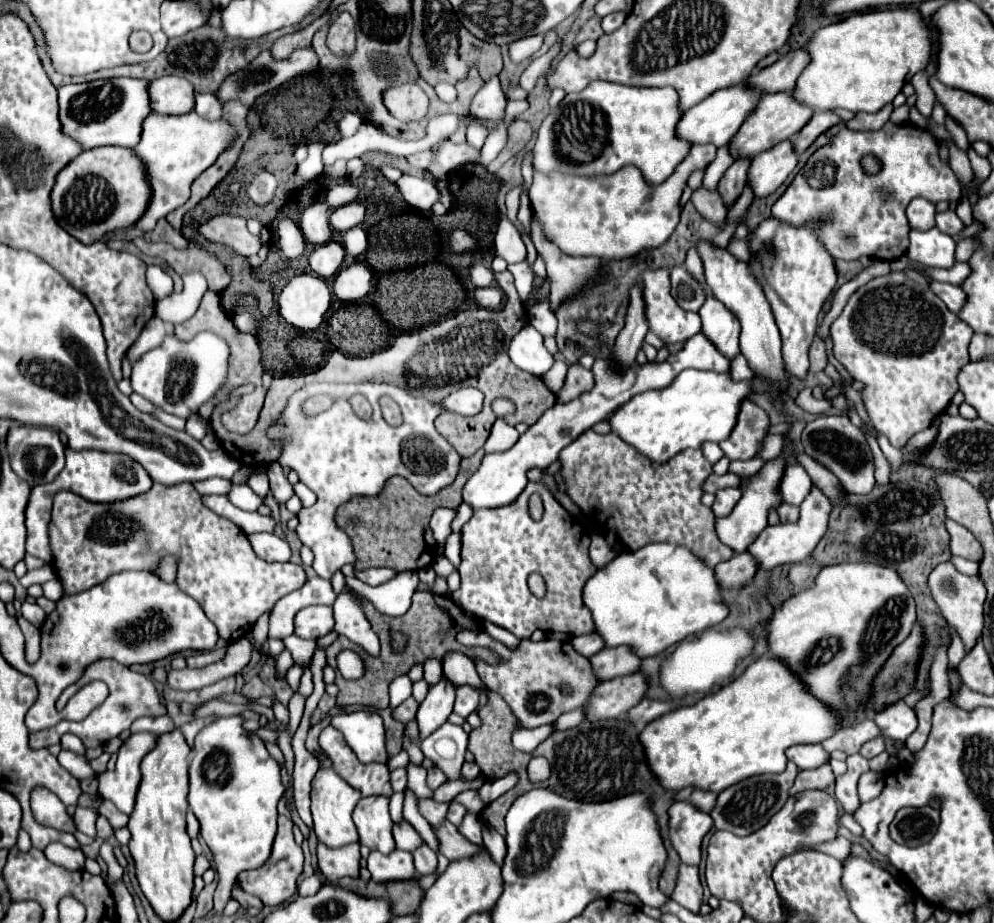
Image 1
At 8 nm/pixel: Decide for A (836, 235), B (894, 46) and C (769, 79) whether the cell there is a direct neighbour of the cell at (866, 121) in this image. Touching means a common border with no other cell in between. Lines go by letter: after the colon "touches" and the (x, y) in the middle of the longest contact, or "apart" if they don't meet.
A: touches (866, 130)
B: touches (872, 112)
C: apart

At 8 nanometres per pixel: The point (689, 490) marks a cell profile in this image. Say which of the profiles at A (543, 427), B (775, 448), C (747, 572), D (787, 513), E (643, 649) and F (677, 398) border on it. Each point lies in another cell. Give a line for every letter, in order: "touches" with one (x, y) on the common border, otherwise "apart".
A: touches (573, 440)
B: apart
C: touches (724, 561)
D: apart
E: touches (673, 544)
F: touches (647, 456)

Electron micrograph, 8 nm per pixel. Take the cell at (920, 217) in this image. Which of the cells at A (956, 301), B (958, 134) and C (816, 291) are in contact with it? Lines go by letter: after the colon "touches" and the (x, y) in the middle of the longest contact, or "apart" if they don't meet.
A: apart
B: apart
C: apart

